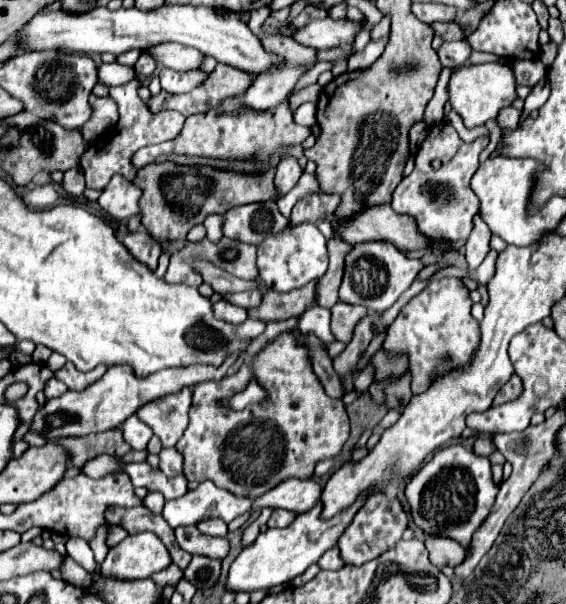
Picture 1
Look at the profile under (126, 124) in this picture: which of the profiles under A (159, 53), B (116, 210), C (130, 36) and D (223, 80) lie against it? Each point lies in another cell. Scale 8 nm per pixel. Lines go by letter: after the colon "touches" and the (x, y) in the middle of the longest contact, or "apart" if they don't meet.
A: apart
B: touches (114, 175)
C: apart
D: touches (165, 109)

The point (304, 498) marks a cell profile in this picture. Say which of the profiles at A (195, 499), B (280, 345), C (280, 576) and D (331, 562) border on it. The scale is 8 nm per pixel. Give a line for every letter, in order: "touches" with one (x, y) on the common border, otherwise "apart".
A: touches (242, 514)
B: touches (279, 484)
C: touches (310, 509)
D: apart

